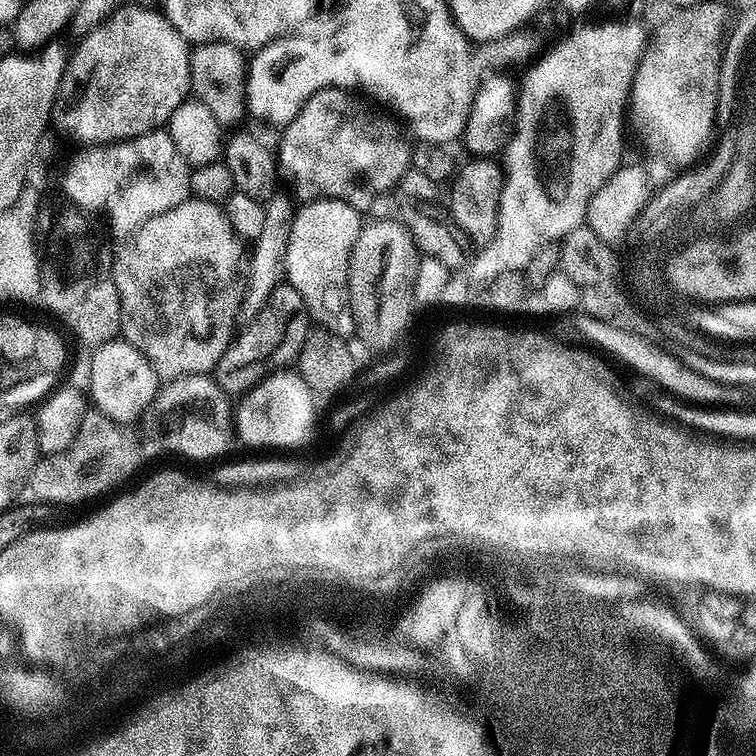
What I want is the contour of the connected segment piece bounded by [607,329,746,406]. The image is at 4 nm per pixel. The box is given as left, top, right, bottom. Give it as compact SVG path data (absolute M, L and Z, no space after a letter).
M608 330L610 338L609 357L618 358L624 364L629 364L636 372L641 372L647 379L646 381L654 384L657 380L663 381L668 388L676 389L682 394L682 401L692 404L706 404L702 406L740 406L744 400L745 389L732 384L732 392L728 392L728 382L720 383L704 377L702 373L690 369L677 358L672 352L660 348L658 344L642 337L627 333L626 330Z

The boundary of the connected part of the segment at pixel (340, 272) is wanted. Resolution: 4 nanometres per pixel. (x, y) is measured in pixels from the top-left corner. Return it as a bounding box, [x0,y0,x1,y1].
[284,200,362,338]

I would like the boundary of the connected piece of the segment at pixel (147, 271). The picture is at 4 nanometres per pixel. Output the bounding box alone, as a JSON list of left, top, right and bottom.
[110,198,246,381]

